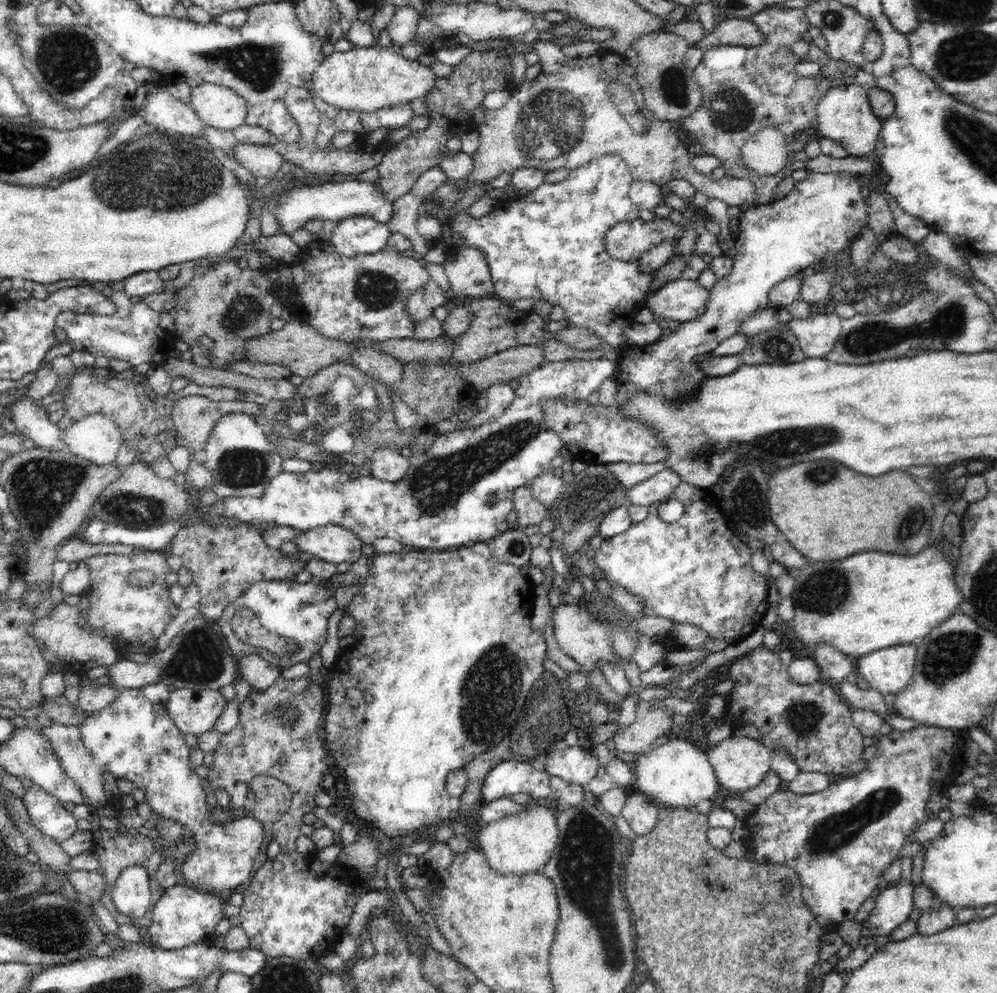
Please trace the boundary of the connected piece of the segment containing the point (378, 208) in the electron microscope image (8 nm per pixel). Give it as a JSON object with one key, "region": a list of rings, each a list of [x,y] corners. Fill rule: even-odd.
{"region":[[[345,180],[340,183],[323,184],[321,187],[296,187],[285,195],[277,196],[274,208],[278,210],[278,224],[289,235],[310,220],[333,220],[340,222],[352,216],[368,216],[378,222],[387,223],[392,218],[392,200],[386,200],[374,183]]]}

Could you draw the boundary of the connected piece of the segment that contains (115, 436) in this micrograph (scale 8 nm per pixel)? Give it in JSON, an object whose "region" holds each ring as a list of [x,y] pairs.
{"region":[[[92,413],[62,430],[64,449],[92,464],[110,464],[122,446],[121,429],[100,413]]]}

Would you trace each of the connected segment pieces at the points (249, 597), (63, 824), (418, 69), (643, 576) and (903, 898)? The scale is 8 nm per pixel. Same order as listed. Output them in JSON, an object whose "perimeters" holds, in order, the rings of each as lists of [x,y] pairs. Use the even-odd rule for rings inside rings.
{"perimeters":[[[[314,578],[313,581],[307,583],[298,583],[292,580],[260,581],[249,586],[248,590],[240,598],[230,603],[224,609],[218,625],[222,629],[221,635],[224,637],[224,640],[227,640],[232,648],[234,658],[242,660],[244,656],[259,654],[272,665],[272,668],[283,671],[287,667],[294,666],[294,664],[299,662],[308,663],[310,656],[320,653],[320,649],[326,642],[328,619],[337,607],[338,603],[334,600],[332,589],[328,589],[326,585],[322,585],[322,583],[314,580]],[[238,608],[252,610],[264,628],[276,635],[296,640],[300,644],[300,648],[294,650],[292,654],[284,654],[284,656],[278,657],[277,655],[270,654],[263,648],[244,644],[232,632],[231,620]]],[[[39,786],[26,790],[24,803],[35,828],[46,837],[54,839],[54,843],[60,844],[72,838],[77,831],[77,821],[72,812],[58,802],[56,796],[44,792]]],[[[376,44],[369,47],[355,46],[346,52],[334,51],[324,57],[314,70],[311,88],[314,96],[338,110],[374,112],[425,97],[434,88],[437,78],[430,66],[406,59],[398,52]]],[[[681,483],[678,488],[674,488],[674,492],[672,492],[669,497],[672,498],[672,500],[682,502],[684,511],[680,519],[674,522],[664,522],[660,519],[658,513],[655,512],[655,506],[648,506],[648,516],[644,518],[642,522],[633,523],[630,525],[630,528],[627,528],[626,532],[622,534],[615,534],[612,538],[604,539],[600,548],[595,550],[593,560],[598,570],[604,572],[605,580],[603,582],[608,583],[611,587],[614,586],[614,584],[622,586],[622,588],[628,590],[630,594],[634,594],[634,596],[638,596],[638,598],[644,600],[641,612],[644,612],[646,617],[664,617],[670,619],[672,623],[694,624],[694,626],[697,626],[700,630],[708,632],[712,640],[726,640],[726,642],[733,644],[747,637],[756,628],[761,626],[762,619],[770,607],[768,603],[769,586],[767,577],[758,574],[752,568],[752,555],[750,555],[750,549],[735,535],[732,525],[728,522],[724,513],[722,513],[722,508],[719,505],[714,507],[708,503],[708,500],[712,500],[712,497],[710,489],[702,489],[694,485]]],[[[900,880],[892,888],[883,888],[875,899],[874,908],[869,914],[868,928],[872,935],[890,934],[900,924],[909,919],[912,910],[912,880]]]]}

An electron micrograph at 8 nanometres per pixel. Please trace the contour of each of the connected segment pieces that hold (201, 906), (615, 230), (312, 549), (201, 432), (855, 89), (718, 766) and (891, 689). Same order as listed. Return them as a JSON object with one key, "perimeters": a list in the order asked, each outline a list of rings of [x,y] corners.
{"perimeters":[[[[177,886],[166,889],[150,912],[150,926],[145,935],[150,945],[157,948],[179,950],[188,945],[208,941],[216,934],[218,922],[224,918],[222,900],[212,894],[202,894],[202,889]]],[[[668,218],[616,223],[604,236],[606,252],[614,260],[638,261],[652,245],[668,239],[682,238],[684,227],[672,223]]],[[[332,524],[301,532],[292,541],[298,546],[299,552],[312,554],[335,565],[341,562],[352,564],[365,550],[361,540],[351,530]]],[[[191,388],[177,395],[175,406],[171,411],[171,418],[180,438],[180,443],[184,444],[189,450],[191,458],[196,456],[203,459],[203,449],[212,429],[214,429],[214,426],[222,416],[231,413],[244,413],[252,417],[259,416],[261,414],[261,405],[248,401],[212,401],[202,396],[198,389]]],[[[845,83],[829,88],[818,101],[817,107],[818,138],[838,142],[853,157],[866,157],[875,149],[883,121],[873,113],[868,92],[857,83]]],[[[734,731],[728,738],[717,745],[707,748],[710,764],[713,764],[717,784],[730,790],[730,796],[739,795],[764,780],[770,772],[772,751],[756,739],[754,734]]],[[[916,643],[881,648],[855,660],[856,672],[858,678],[864,678],[864,680],[870,684],[870,688],[878,690],[878,692],[881,692],[883,695],[897,695],[899,692],[902,692],[903,688],[906,688],[906,685],[910,684],[915,671],[916,657]]]]}

